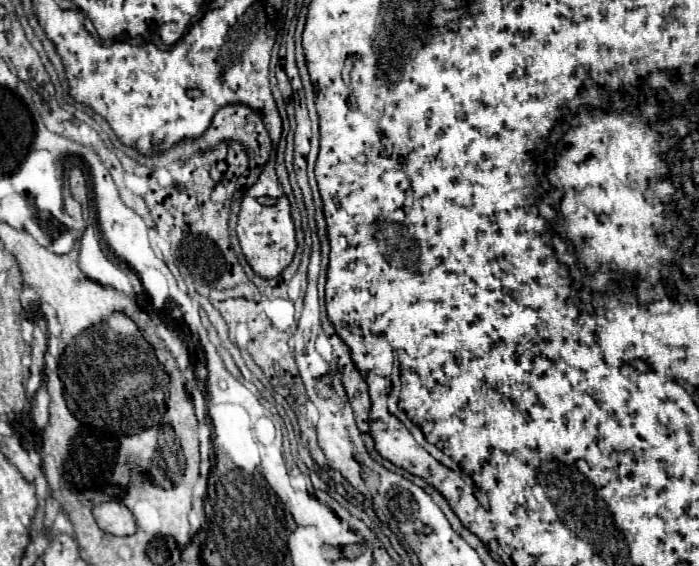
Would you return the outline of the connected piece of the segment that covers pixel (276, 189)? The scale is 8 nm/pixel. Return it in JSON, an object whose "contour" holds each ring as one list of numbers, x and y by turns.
{"contour":[[272,152,269,161,255,184,243,194,239,220,237,220,237,240,243,256,247,258,253,272,261,278,279,276,295,254,295,228,289,212,289,200,285,198,275,171,276,153]]}

